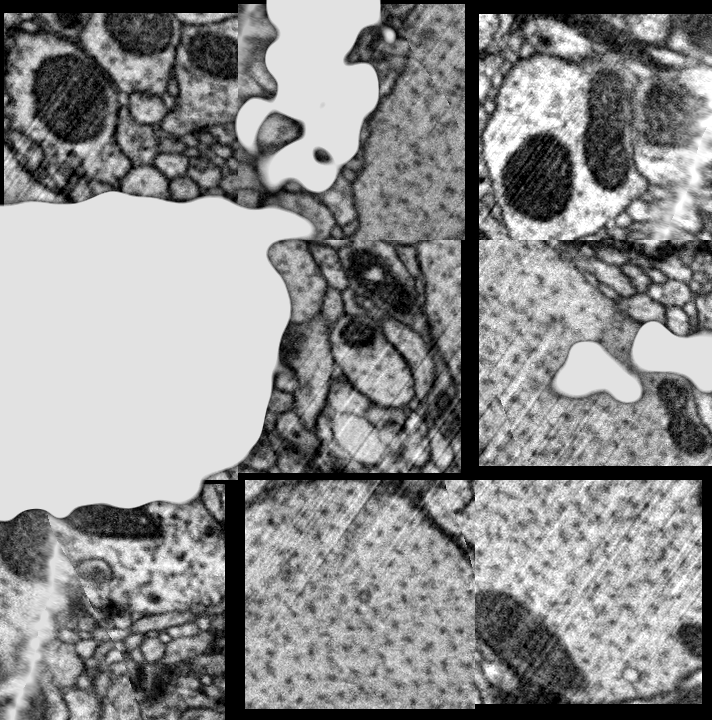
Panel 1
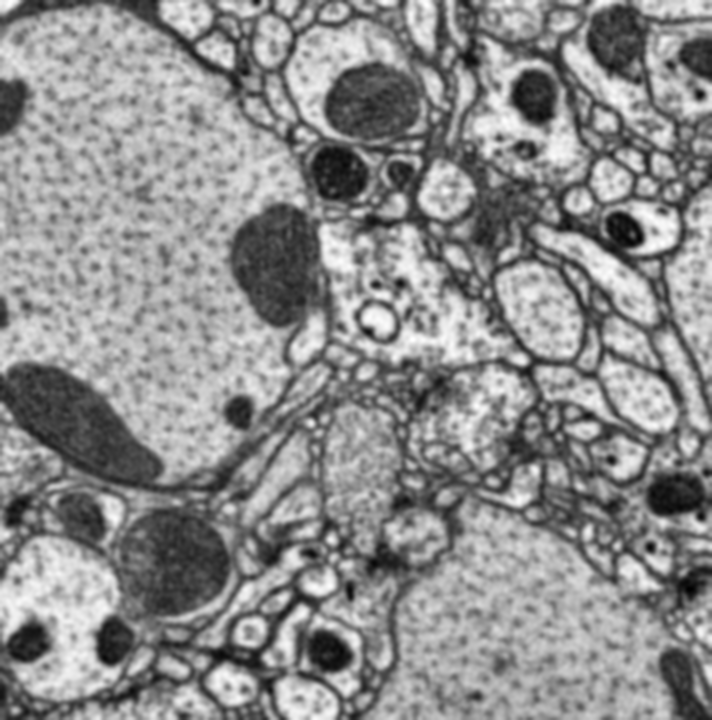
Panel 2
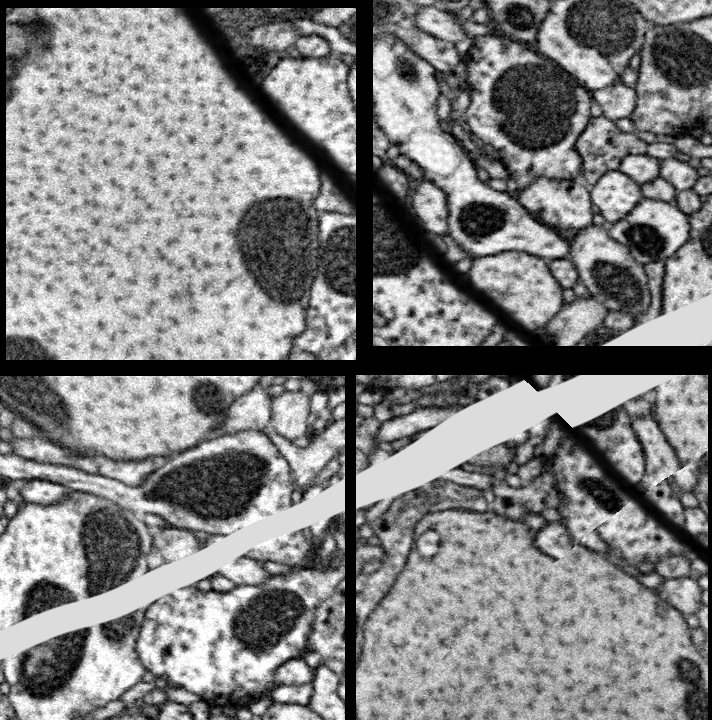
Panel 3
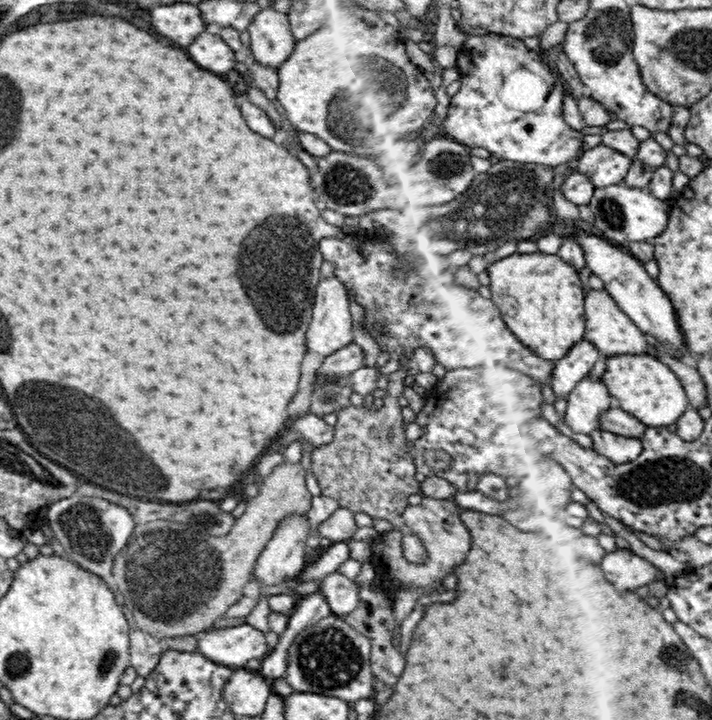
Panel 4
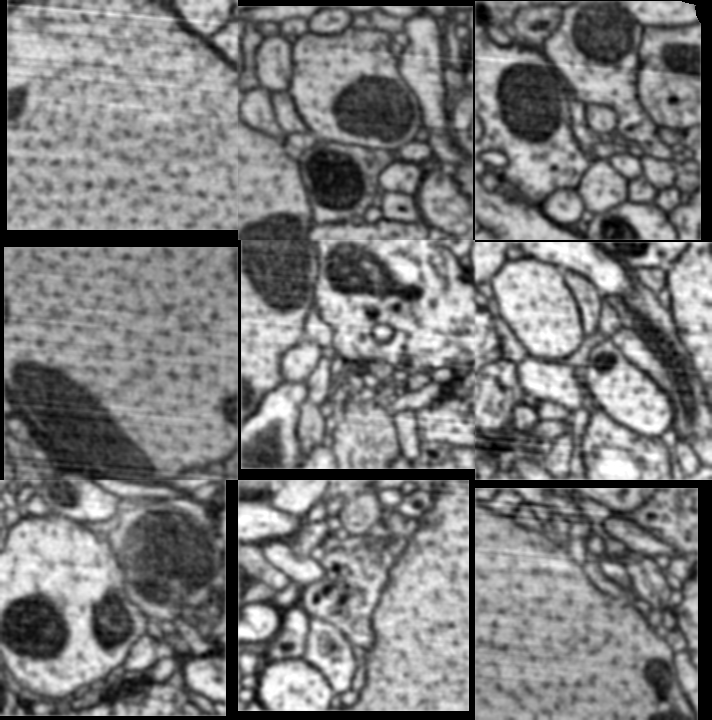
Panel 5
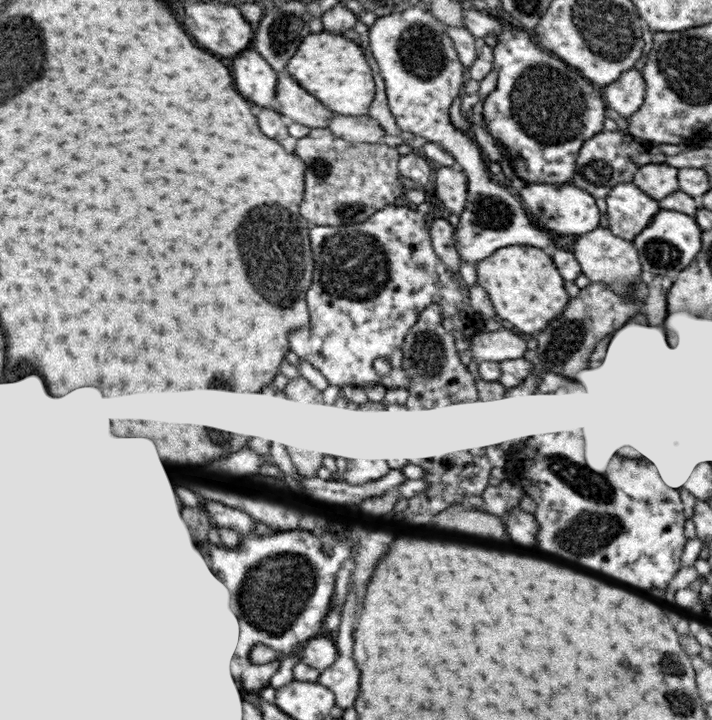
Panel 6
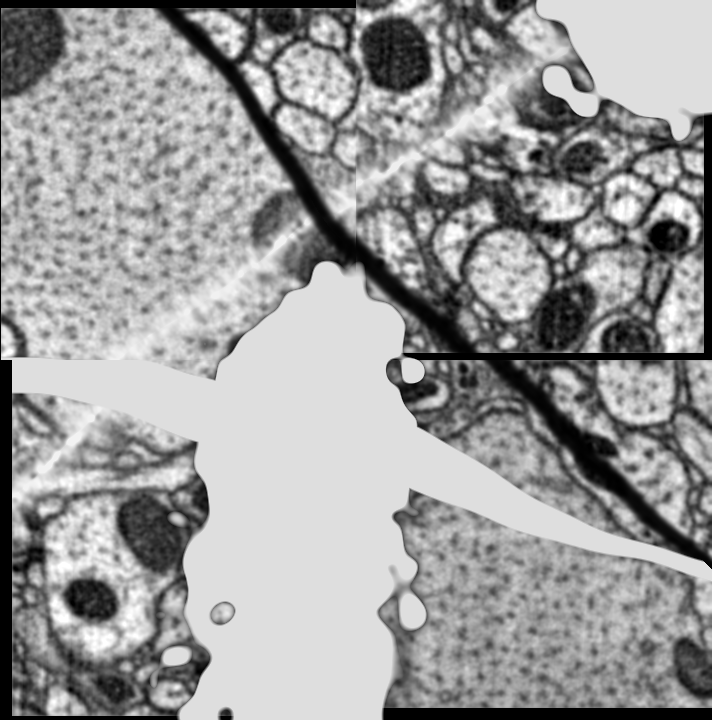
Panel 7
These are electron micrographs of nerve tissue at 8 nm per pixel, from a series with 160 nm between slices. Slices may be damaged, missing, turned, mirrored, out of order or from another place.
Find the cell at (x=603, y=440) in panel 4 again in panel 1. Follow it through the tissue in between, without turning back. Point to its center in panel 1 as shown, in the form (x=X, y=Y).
(x=376, y=452)

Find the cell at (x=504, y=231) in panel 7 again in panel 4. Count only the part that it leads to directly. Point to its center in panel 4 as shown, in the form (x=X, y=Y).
(x=540, y=300)

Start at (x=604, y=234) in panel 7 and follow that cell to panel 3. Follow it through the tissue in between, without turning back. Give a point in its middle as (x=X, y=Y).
(x=612, y=276)

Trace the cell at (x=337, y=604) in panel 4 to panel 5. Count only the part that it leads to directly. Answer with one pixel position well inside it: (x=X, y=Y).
(x=304, y=570)

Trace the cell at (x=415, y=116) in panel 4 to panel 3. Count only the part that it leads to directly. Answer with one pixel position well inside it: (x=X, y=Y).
(x=311, y=96)

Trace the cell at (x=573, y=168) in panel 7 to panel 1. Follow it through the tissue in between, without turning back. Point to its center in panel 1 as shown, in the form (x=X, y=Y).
(x=136, y=141)

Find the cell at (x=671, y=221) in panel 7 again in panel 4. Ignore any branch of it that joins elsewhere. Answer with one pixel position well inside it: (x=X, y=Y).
(x=623, y=214)

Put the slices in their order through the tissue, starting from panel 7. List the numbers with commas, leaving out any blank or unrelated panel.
7, 6, 3, 1, 5, 2, 4

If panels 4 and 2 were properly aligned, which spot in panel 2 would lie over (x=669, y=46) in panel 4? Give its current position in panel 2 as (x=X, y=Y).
(x=672, y=56)

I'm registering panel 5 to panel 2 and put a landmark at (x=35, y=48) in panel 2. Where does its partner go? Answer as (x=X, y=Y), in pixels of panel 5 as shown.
(x=41, y=37)

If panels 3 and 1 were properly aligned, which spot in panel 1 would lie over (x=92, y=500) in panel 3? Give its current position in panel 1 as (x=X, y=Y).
(x=593, y=41)

